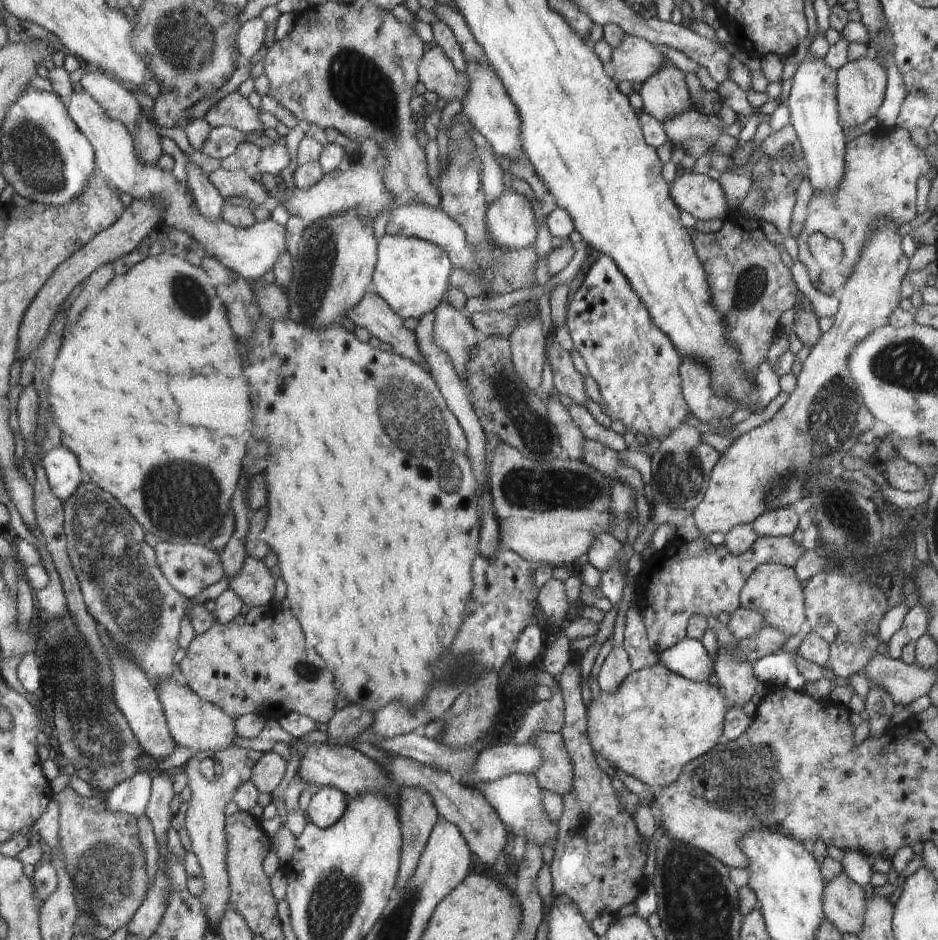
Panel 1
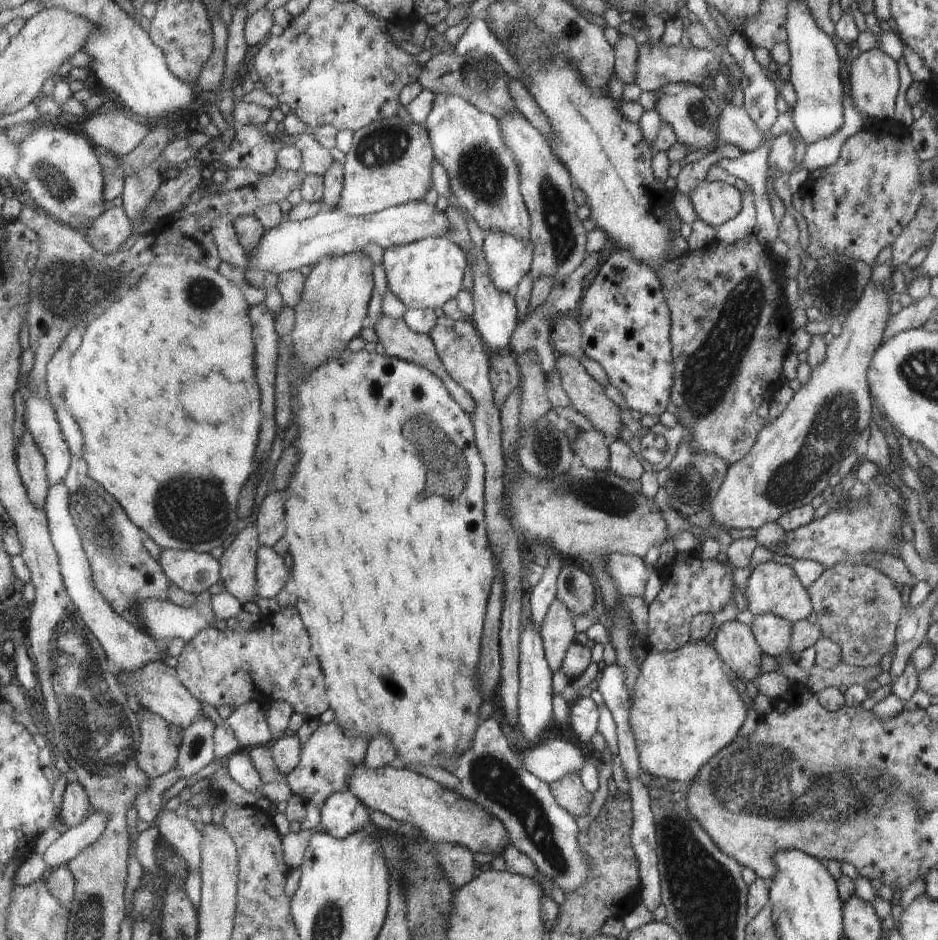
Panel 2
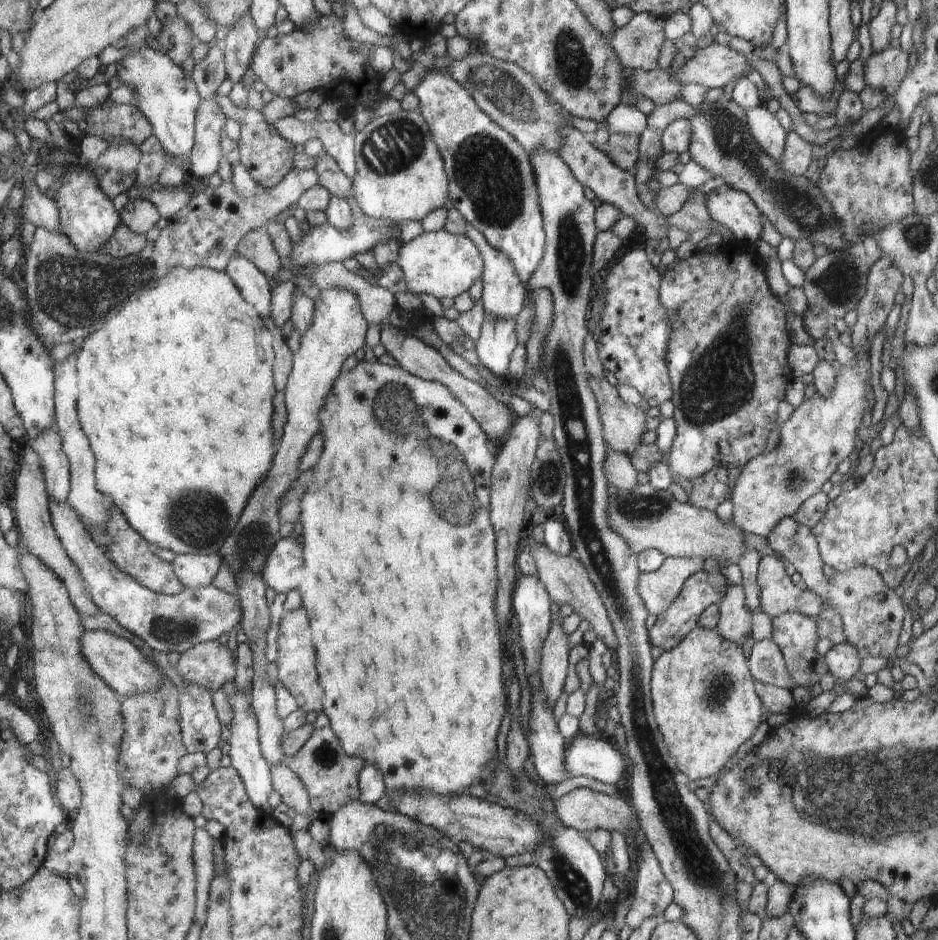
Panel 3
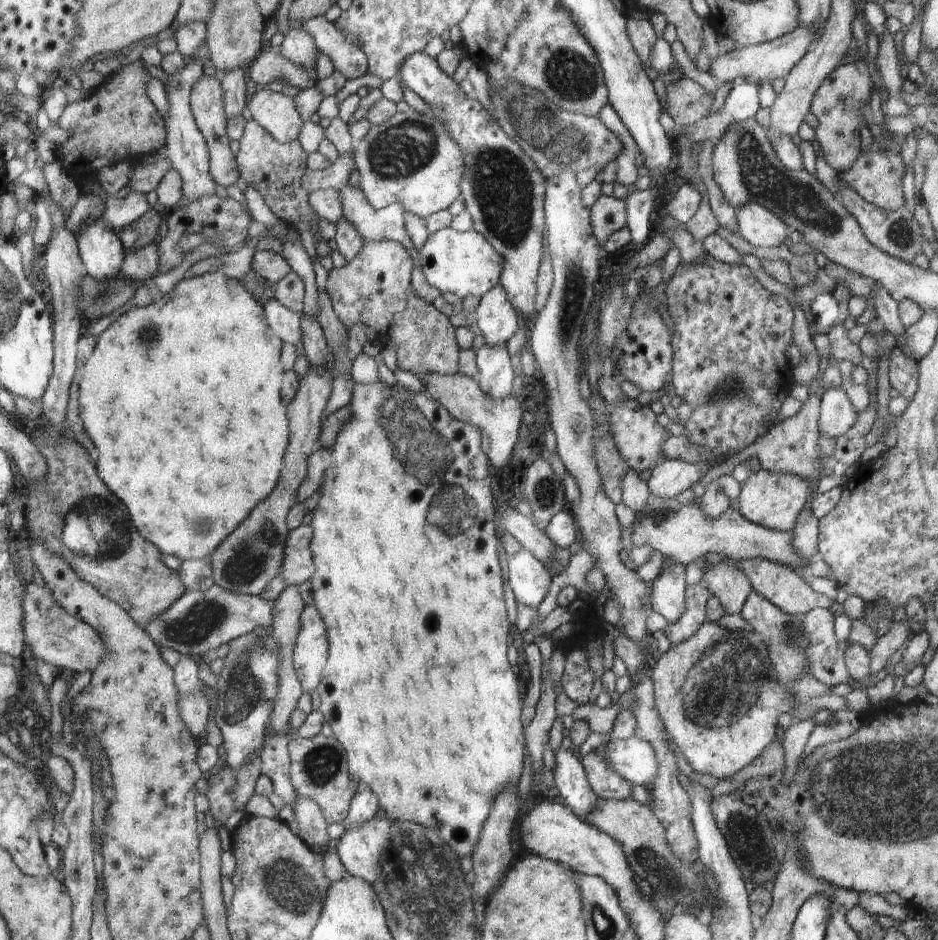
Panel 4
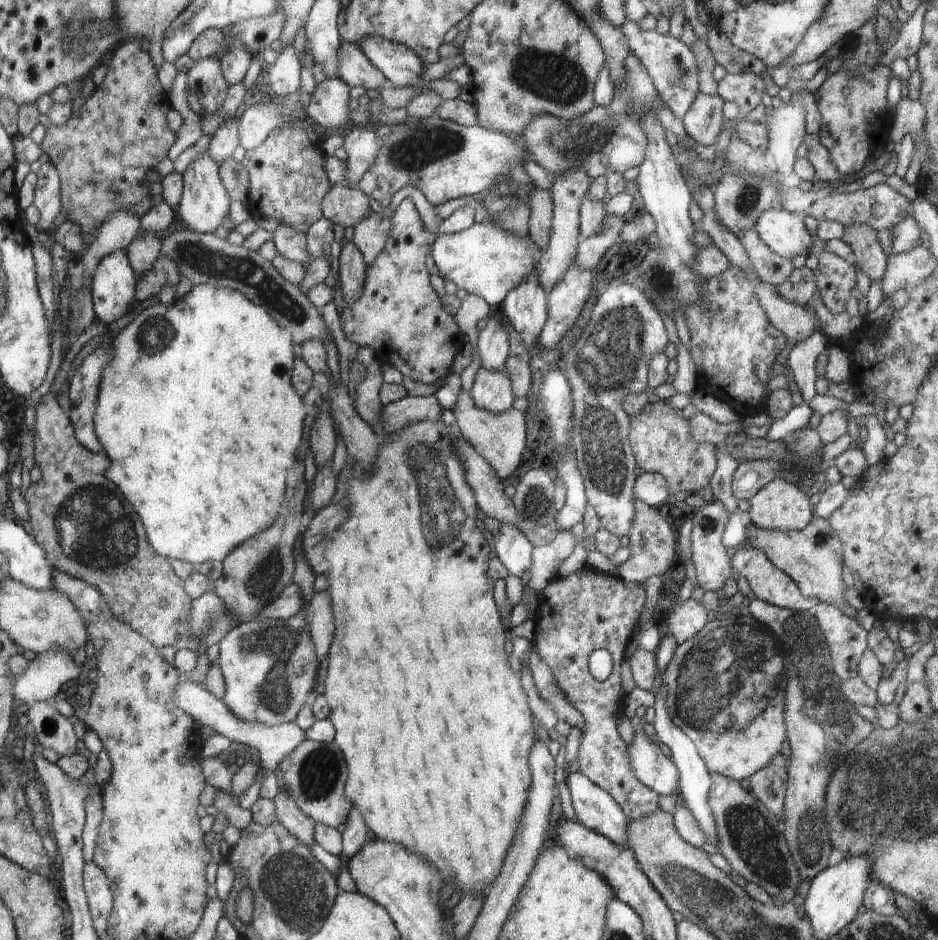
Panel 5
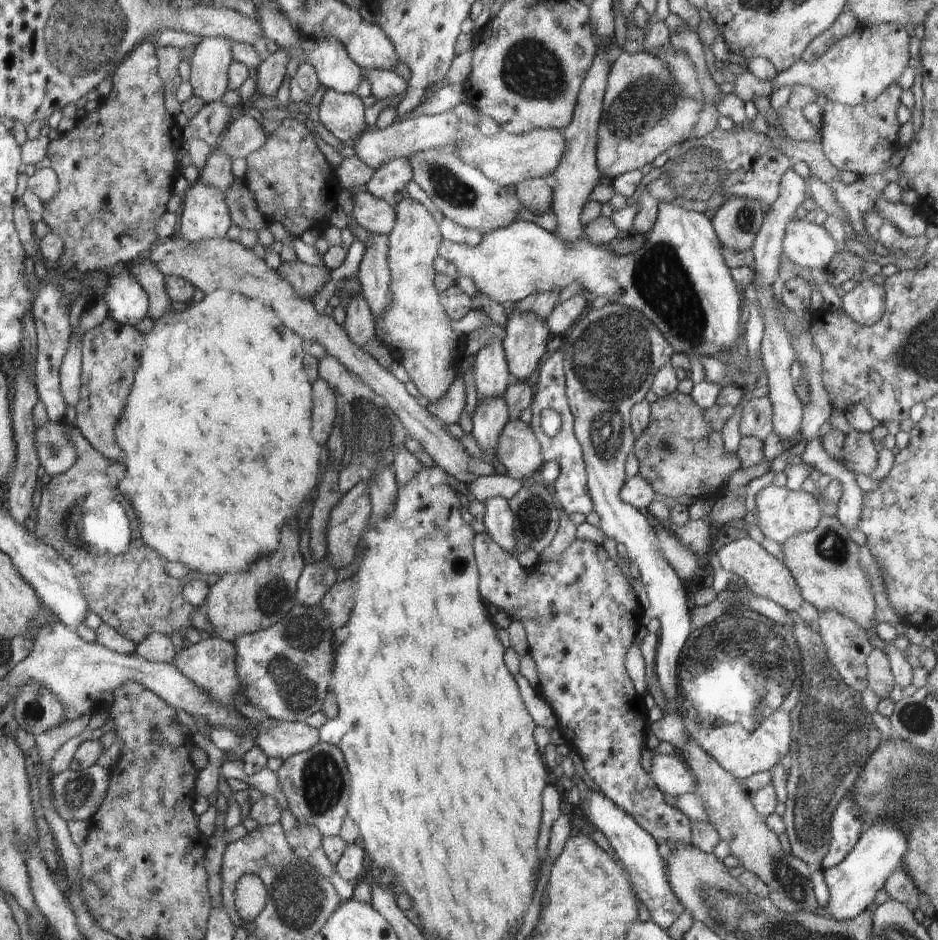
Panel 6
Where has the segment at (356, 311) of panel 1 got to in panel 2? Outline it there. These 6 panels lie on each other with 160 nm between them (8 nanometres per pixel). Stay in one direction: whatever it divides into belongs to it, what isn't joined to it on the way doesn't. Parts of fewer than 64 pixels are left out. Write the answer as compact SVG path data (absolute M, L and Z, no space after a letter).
M383 312L375 325L373 325L373 322L371 322L371 325L374 328L374 332L376 332L376 336L378 336L380 344L384 347L386 354L394 358L416 363L418 366L426 367L429 371L432 371L445 383L452 397L471 415L476 403L473 401L473 398L470 398L470 393L466 392L465 387L461 383L458 383L449 374L449 371L445 369L445 365L441 362L440 353L436 349L436 344L430 338L429 334L425 335L414 332L402 319L392 318Z

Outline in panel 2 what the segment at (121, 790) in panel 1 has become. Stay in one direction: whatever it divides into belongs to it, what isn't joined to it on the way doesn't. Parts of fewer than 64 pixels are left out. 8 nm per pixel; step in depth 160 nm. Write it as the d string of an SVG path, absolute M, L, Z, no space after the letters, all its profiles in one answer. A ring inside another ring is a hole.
M176 768L170 774L151 778L151 785L143 790L135 800L138 818L146 822L154 822L165 807L164 794L181 778L181 771ZM98 811L94 812L84 824L70 830L63 829L61 837L44 853L43 858L48 871L55 870L60 865L69 864L89 846L97 843L106 832L110 821L109 812Z

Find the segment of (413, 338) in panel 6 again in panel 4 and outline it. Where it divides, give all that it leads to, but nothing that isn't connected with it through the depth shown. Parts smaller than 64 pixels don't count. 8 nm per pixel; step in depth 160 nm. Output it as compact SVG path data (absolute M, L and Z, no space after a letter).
M372 240L365 242L361 253L342 268L333 268L328 274L326 294L340 323L350 330L354 325L366 325L376 330L371 350L382 350L388 344L395 343L398 356L398 368L419 377L426 374L454 375L458 373L459 350L457 338L454 338L454 326L448 322L448 316L440 314L430 302L418 298L410 288L412 260L400 241Z

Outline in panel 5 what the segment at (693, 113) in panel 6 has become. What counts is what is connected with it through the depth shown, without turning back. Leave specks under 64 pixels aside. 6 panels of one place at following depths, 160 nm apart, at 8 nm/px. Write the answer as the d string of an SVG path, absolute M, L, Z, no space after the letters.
M636 55L627 58L625 67L629 72L629 82L624 89L616 91L610 106L595 104L588 113L570 120L548 113L534 115L521 134L530 158L555 176L581 169L590 179L607 177L616 171L624 173L629 168L640 166L649 144L641 124L646 113L657 113L659 92Z

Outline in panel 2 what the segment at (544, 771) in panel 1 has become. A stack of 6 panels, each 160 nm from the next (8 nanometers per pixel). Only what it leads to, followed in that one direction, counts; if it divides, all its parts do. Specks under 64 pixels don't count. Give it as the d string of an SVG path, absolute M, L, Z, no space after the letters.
M578 773L559 778L549 784L550 792L556 802L572 816L582 816L587 813L587 807L593 794L586 790Z

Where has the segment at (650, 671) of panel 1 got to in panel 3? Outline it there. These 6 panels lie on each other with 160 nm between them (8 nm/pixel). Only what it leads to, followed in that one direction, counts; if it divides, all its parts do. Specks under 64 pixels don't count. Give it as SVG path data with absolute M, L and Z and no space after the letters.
M697 625L684 638L676 649L662 652L654 661L651 672L651 699L653 713L658 730L669 750L669 755L676 763L678 770L690 780L715 776L724 768L732 752L746 742L756 726L764 720L763 704L760 704L749 671L749 658L746 650L724 638L716 629L707 629Z

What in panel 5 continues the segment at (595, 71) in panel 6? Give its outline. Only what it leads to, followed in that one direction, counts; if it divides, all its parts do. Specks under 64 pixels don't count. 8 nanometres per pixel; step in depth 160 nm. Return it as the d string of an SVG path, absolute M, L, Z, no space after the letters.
M581 169L568 171L566 175L556 175L554 186L551 188L553 200L553 217L550 238L547 247L538 255L537 277L546 292L561 280L567 273L572 259L576 259L579 232L579 208L584 193L588 192L591 179Z

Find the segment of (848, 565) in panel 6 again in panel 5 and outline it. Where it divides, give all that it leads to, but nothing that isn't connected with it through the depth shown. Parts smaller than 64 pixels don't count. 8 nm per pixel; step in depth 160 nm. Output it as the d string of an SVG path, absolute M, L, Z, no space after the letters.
M814 514L813 520L805 529L797 531L764 530L762 527L750 525L747 528L749 537L743 544L762 549L770 562L787 575L808 597L816 597L820 602L834 603L838 608L848 604L844 593L848 589L842 582L841 542L827 519Z

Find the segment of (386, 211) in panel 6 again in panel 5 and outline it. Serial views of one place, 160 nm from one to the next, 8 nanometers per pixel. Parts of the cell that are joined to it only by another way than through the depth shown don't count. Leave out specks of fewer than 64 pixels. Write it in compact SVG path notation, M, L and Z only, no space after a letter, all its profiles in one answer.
M332 185L321 202L324 217L342 228L357 225L370 210L369 196L358 187Z

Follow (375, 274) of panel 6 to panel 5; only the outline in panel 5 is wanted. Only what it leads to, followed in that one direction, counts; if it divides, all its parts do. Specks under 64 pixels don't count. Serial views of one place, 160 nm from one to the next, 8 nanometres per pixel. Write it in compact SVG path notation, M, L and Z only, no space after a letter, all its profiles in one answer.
M374 211L352 227L351 241L362 252L367 267L373 266L376 255L385 247L391 228L391 218Z

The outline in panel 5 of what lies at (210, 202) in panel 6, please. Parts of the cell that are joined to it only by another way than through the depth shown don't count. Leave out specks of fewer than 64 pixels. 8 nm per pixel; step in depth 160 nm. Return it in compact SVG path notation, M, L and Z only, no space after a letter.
M210 150L204 151L183 175L186 188L179 213L188 228L201 233L211 233L216 228L223 227L226 216L230 214L232 198L221 177L221 166Z

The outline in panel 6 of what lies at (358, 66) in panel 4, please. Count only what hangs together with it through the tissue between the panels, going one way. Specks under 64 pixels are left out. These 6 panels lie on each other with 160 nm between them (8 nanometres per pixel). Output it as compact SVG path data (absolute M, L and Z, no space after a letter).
M362 69L361 78L370 84L371 94L378 100L388 98L398 102L407 91L407 81L396 75L393 70Z

